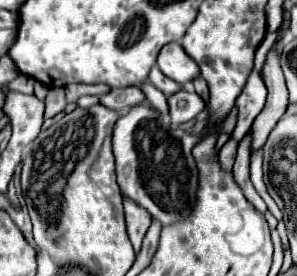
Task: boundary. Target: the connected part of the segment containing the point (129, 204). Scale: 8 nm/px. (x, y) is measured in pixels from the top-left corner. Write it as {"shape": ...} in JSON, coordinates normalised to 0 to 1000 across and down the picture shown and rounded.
{"shape":[[[418,721],[418,772],[424,772],[424,837],[438,859],[438,880],[465,917],[478,895],[478,866],[505,822],[505,786],[478,750],[451,743],[451,728],[438,721]]]}

